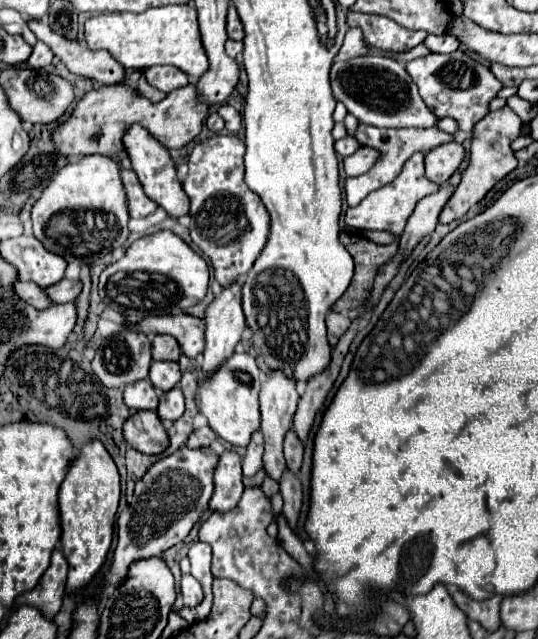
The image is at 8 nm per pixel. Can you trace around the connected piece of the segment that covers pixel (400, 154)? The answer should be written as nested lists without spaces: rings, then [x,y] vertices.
[[[359,123],[355,139],[361,145],[367,145],[367,147],[373,147],[373,149],[381,151],[381,157],[379,157],[379,163],[369,173],[353,177],[353,179],[345,179],[345,201],[347,201],[349,207],[359,205],[359,201],[365,199],[373,189],[379,189],[387,181],[393,181],[393,177],[401,171],[405,159],[409,159],[413,153],[417,153],[417,151],[427,153],[427,151],[431,151],[437,145],[453,141],[453,136],[449,133],[443,133],[437,127],[429,127],[429,129],[417,129],[417,127],[409,127],[409,129],[381,129],[381,127],[371,127],[371,125]]]

